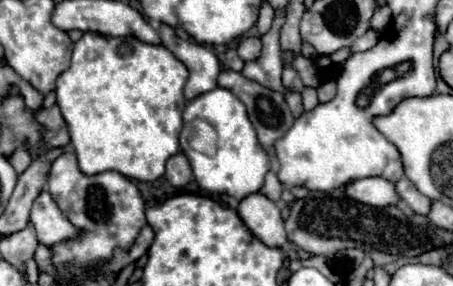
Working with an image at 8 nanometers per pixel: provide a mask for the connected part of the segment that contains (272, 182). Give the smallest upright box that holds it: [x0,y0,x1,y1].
[260,171,282,201]

